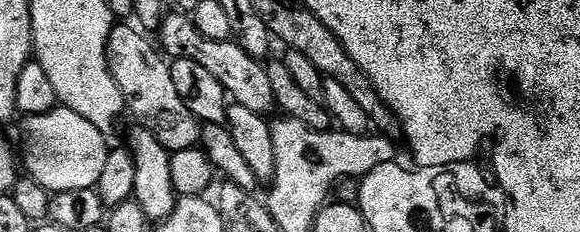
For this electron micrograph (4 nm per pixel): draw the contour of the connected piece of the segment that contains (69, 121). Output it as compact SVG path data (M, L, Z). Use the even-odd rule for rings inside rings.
M63 106L22 120L20 158L25 173L51 194L93 189L110 151L105 133L84 116ZM23 158L23 159L22 159Z

